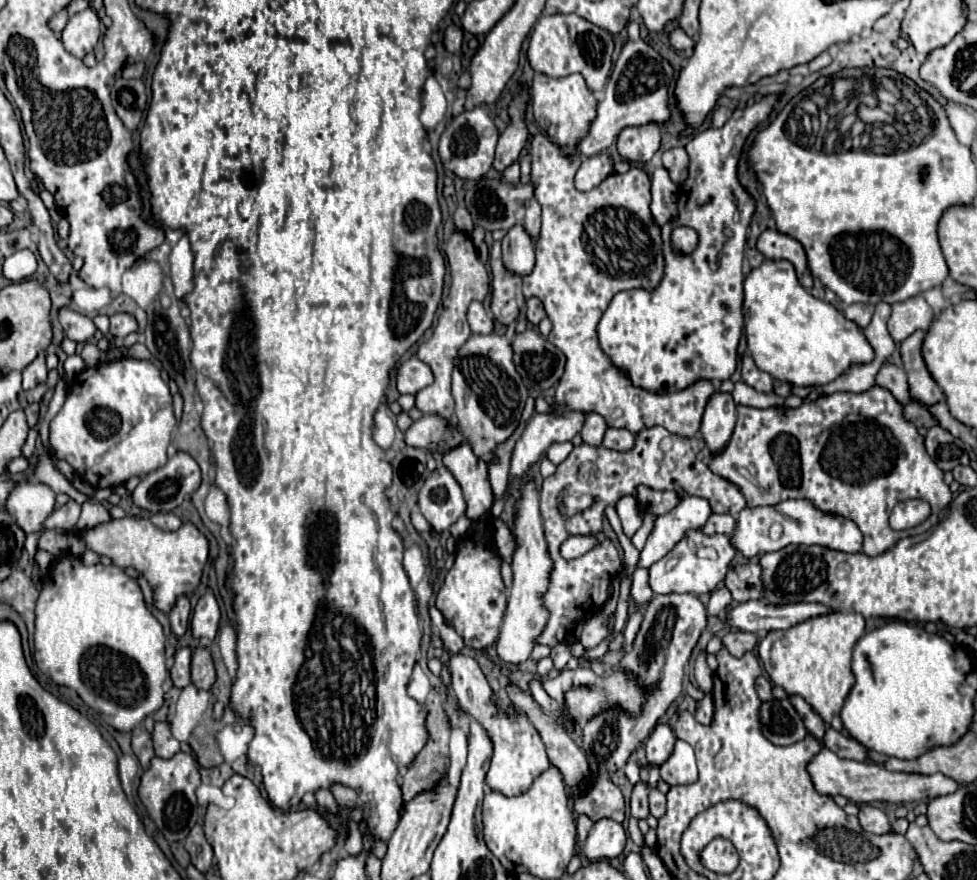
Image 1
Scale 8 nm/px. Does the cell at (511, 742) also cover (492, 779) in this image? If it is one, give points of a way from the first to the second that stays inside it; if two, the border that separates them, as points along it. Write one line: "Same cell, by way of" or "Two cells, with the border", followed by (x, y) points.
Same cell, by way of (507, 760)

